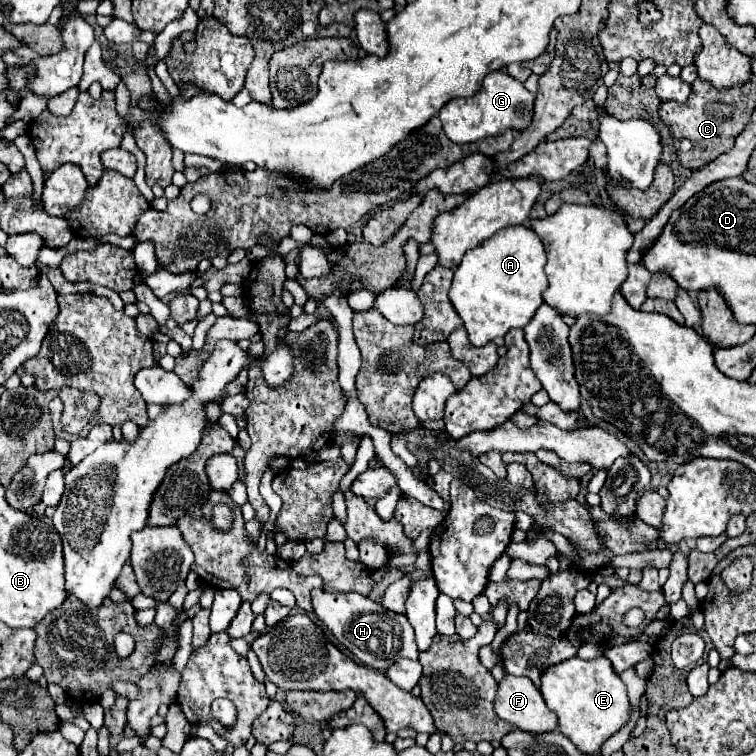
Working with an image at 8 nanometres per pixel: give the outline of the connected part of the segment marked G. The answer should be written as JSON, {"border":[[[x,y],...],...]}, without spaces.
{"border":[[[497,70],[485,76],[483,86],[475,96],[453,98],[451,102],[447,102],[441,108],[439,118],[443,122],[443,130],[447,138],[453,140],[455,144],[477,142],[489,136],[499,136],[507,130],[523,132],[527,124],[531,124],[533,120],[533,102],[535,102],[535,94],[531,94],[519,80]]]}

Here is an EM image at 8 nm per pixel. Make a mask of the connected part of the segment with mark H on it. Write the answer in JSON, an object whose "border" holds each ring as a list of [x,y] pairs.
{"border":[[[313,590],[311,598],[313,598],[315,614],[325,622],[325,626],[333,632],[339,644],[343,644],[351,654],[355,654],[355,658],[361,664],[385,672],[399,656],[417,660],[419,650],[415,648],[413,628],[405,614],[395,614],[361,594]]]}

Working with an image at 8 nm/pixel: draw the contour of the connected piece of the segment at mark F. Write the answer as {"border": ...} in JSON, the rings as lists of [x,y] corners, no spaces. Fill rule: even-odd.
{"border":[[[505,676],[501,680],[499,690],[497,690],[497,696],[495,696],[495,712],[497,712],[497,716],[501,720],[515,724],[523,732],[535,732],[535,734],[539,734],[539,732],[553,732],[553,730],[559,728],[555,712],[551,712],[547,708],[547,704],[543,704],[541,692],[527,678]]]}

